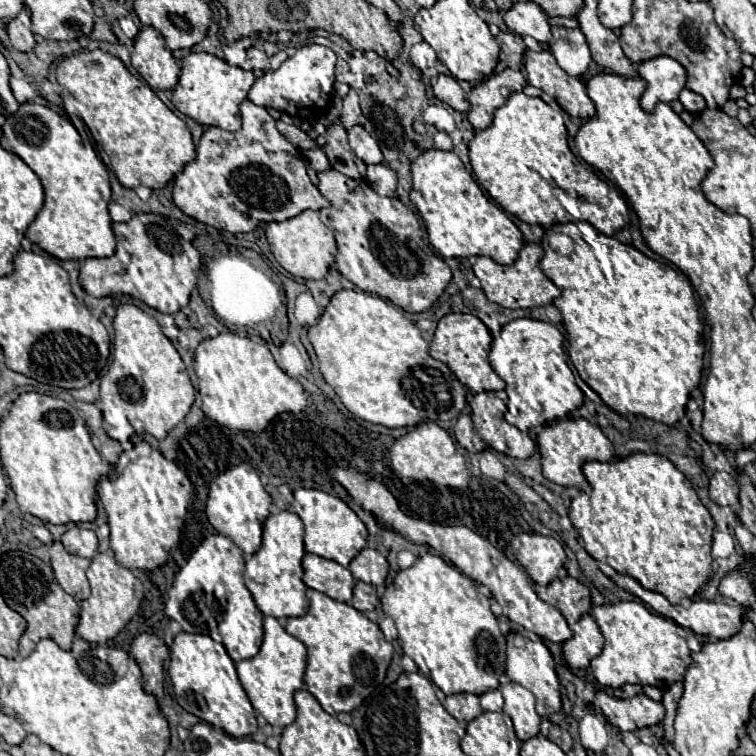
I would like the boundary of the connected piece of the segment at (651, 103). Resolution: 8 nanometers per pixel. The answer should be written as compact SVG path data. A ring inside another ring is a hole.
M665 55L639 63L637 73L641 79L647 81L647 89L641 97L641 107L647 113L653 113L659 101L663 103L675 101L681 89L685 87L685 77L687 77L683 65Z

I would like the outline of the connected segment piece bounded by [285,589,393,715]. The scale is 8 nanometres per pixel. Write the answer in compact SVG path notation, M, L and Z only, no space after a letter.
M307 589L307 597L311 603L307 615L287 619L285 625L285 631L307 647L305 689L329 715L353 711L377 685L383 683L393 657L393 645L385 639L379 625L369 621L355 607L339 603L315 589Z

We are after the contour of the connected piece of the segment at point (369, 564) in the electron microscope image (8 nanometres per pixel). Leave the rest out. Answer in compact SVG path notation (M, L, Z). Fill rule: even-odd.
M363 549L349 563L349 571L357 581L380 586L385 583L389 572L387 559L375 549Z

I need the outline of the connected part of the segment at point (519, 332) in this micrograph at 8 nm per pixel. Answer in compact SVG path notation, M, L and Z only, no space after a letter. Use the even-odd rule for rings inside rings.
M525 317L503 327L499 339L491 345L489 363L505 381L508 397L505 419L511 425L528 431L537 425L563 419L583 405L585 395L575 385L575 375L563 355L563 335L551 323ZM515 391L519 391L519 395Z

